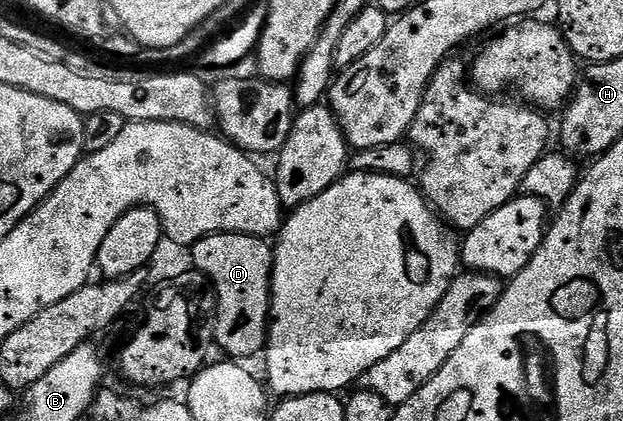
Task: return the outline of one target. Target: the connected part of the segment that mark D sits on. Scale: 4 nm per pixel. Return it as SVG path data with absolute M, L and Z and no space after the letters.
M212 234L193 245L193 264L209 279L217 293L216 345L226 350L233 360L249 360L252 354L260 355L267 345L269 323L271 321L271 291L273 289L274 247L269 246L264 237L252 234Z

